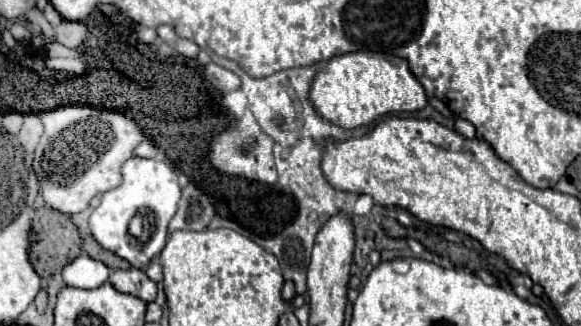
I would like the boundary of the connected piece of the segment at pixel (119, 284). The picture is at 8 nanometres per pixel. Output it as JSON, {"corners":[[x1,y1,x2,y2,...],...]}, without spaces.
{"corners":[[127,269,127,271,113,271,109,275,109,283,121,291,121,293,129,293,135,295,139,299,143,299,145,303,155,301,157,295,157,285,139,269]]}

